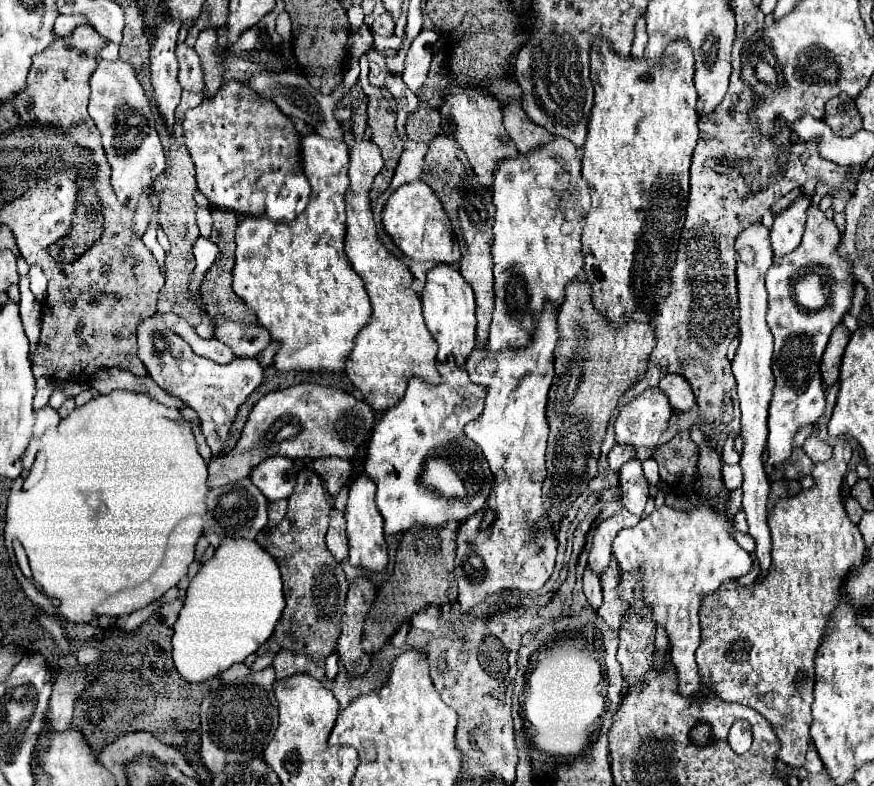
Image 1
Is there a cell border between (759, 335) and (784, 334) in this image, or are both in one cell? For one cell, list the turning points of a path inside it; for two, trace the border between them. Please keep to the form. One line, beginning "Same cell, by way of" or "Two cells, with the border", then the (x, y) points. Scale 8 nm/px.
Two cells, with the border (773, 390), (772, 356), (774, 337), (771, 331), (769, 331), (769, 326), (766, 322), (768, 293), (765, 281)

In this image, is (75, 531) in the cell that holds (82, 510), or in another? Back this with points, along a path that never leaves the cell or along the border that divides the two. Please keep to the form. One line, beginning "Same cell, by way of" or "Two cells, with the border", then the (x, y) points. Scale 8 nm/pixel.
Same cell, by way of (82, 521)

